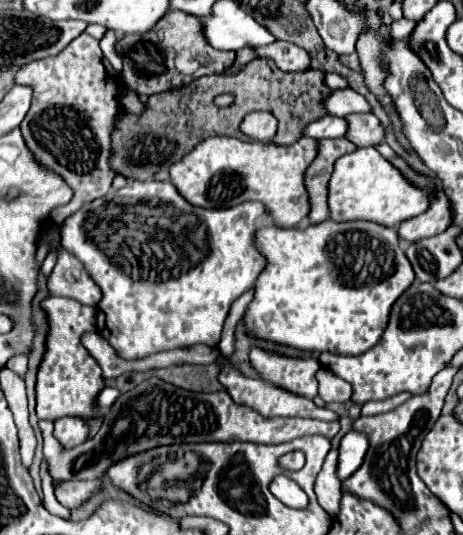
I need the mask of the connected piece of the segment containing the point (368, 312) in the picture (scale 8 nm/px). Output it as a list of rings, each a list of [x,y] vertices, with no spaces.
[[[324,220],[306,230],[268,226],[256,232],[256,250],[266,258],[266,266],[254,284],[254,300],[242,318],[246,334],[300,352],[364,354],[380,340],[392,304],[414,282],[414,270],[398,246],[396,230],[374,222]]]

